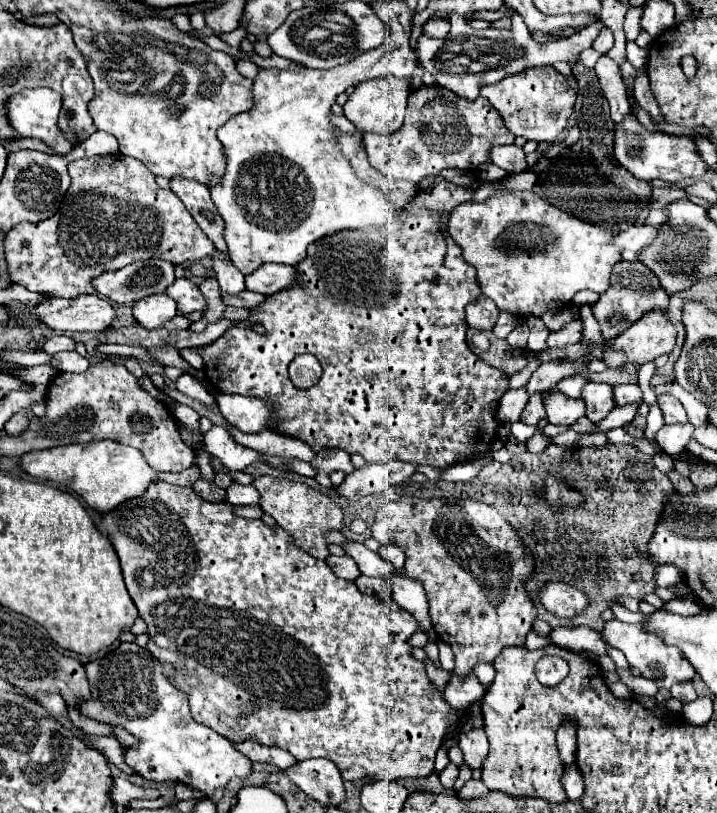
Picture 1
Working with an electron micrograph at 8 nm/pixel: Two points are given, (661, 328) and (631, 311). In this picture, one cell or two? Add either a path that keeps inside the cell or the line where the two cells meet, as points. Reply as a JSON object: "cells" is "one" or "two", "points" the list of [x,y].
{"cells":"two","points":[[607,343],[629,329],[633,323],[644,317],[645,313],[656,310],[666,312]]}

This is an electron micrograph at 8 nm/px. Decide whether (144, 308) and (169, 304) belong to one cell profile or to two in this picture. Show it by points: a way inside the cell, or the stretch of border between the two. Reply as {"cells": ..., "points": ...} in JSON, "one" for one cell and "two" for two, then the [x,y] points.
{"cells":"one","points":[[156,311]]}

